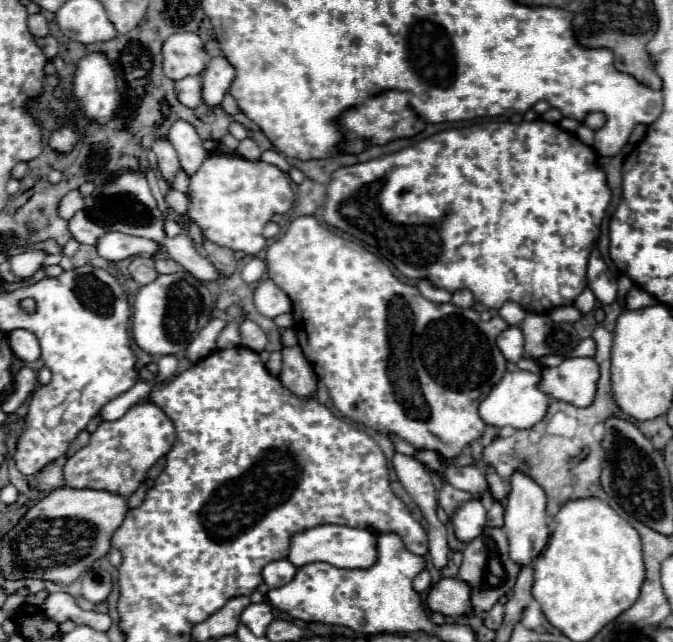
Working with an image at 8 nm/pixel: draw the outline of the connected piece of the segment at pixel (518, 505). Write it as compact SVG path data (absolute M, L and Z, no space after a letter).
M514 471L510 477L510 495L504 505L504 529L510 541L510 557L520 565L530 563L546 545L548 539L548 525L546 525L546 493L530 475L524 471Z

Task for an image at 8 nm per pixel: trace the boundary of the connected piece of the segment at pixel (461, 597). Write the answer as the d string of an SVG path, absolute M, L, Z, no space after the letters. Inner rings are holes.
M440 579L426 595L426 607L432 613L458 617L470 611L470 587L458 579Z

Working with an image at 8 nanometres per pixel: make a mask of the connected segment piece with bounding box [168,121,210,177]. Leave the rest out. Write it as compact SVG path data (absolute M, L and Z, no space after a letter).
M176 121L170 127L168 139L172 143L172 147L178 153L180 159L180 167L184 169L184 173L190 177L194 175L194 171L198 171L198 167L208 159L208 151L202 145L202 139L198 137L196 129L186 123L186 121Z

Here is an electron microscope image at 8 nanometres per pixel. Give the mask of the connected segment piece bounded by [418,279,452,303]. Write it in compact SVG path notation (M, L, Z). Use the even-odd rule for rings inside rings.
M428 279L418 281L418 291L420 291L426 299L430 299L430 301L434 301L434 303L446 303L446 301L450 301L450 295L452 295L450 291L432 285Z

